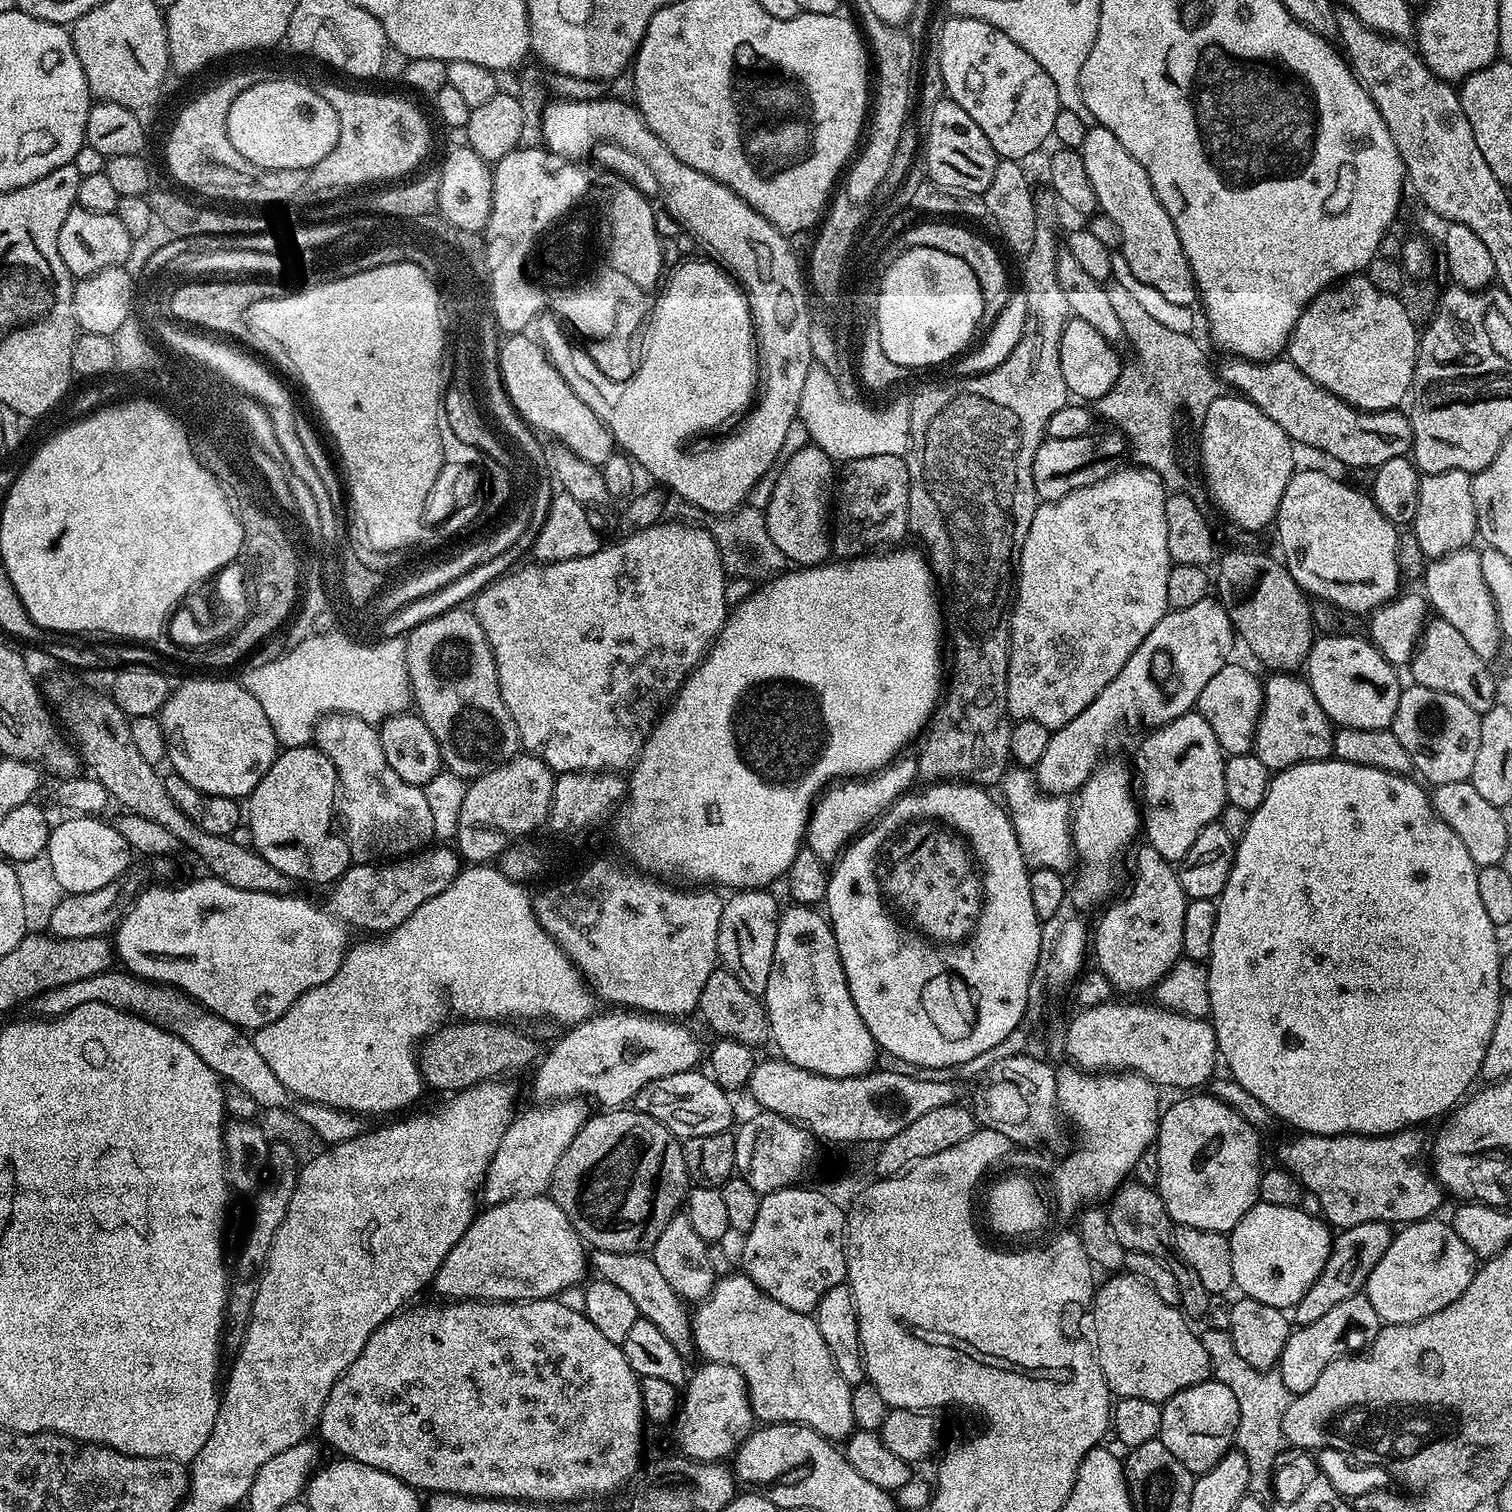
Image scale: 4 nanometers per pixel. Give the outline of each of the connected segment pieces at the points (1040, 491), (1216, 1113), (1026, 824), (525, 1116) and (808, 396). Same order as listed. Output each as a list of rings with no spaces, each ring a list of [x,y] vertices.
[[[1119,430],[1111,431],[1100,433],[1097,431],[1095,434],[1078,438],[1044,439],[1038,446],[1038,454],[1034,454],[1034,466],[1032,467],[1037,497],[1044,502],[1057,500],[1115,472],[1123,461],[1120,459],[1126,456],[1126,436]]]
[[[1184,1094],[1181,1100],[1176,1100],[1172,1105],[1163,1109],[1160,1117],[1160,1126],[1156,1129],[1156,1139],[1154,1147],[1158,1154],[1158,1191],[1162,1202],[1166,1206],[1166,1210],[1170,1214],[1173,1225],[1179,1226],[1185,1224],[1191,1228],[1198,1230],[1210,1230],[1211,1232],[1231,1233],[1234,1226],[1238,1226],[1238,1222],[1258,1203],[1260,1195],[1258,1194],[1258,1186],[1260,1185],[1260,1173],[1262,1171],[1262,1163],[1260,1164],[1260,1136],[1261,1133],[1255,1128],[1251,1128],[1248,1123],[1234,1110],[1230,1110],[1230,1106],[1226,1106],[1226,1102],[1222,1102],[1218,1097],[1211,1094]]]
[[[1012,766],[1004,773],[1002,789],[1003,799],[1010,809],[1012,824],[1016,828],[1018,846],[1022,850],[1022,858],[1029,869],[1041,868],[1067,873],[1067,868],[1074,864],[1074,849],[1072,846],[1072,814],[1073,805],[1068,804],[1063,795],[1042,794],[1042,789],[1036,783],[1035,775],[1027,767]]]
[[[583,1099],[557,1100],[545,1103],[540,1108],[528,1108],[513,1119],[512,1125],[502,1134],[502,1142],[498,1142],[498,1150],[494,1150],[494,1158],[484,1175],[482,1200],[485,1205],[501,1204],[523,1196],[542,1196],[551,1189],[554,1166],[558,1166],[558,1158],[566,1154],[566,1146],[574,1142],[574,1134],[586,1123],[590,1115],[589,1105]]]
[[[814,366],[806,374],[798,418],[806,424],[811,443],[836,462],[870,458],[870,454],[904,456],[910,442],[909,409],[900,404],[871,408],[856,400],[844,400],[844,391],[822,367]]]

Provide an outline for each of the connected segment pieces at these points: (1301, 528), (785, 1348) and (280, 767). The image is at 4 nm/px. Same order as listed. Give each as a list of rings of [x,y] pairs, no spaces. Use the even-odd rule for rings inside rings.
[[[1308,468],[1305,472],[1300,470],[1293,471],[1290,482],[1282,494],[1282,502],[1276,511],[1274,528],[1280,531],[1280,548],[1284,551],[1282,555],[1283,563],[1286,565],[1294,582],[1303,588],[1309,597],[1317,596],[1320,600],[1329,600],[1336,608],[1341,608],[1344,612],[1364,612],[1370,614],[1373,609],[1380,608],[1386,601],[1391,600],[1393,596],[1401,591],[1400,585],[1400,560],[1396,557],[1396,532],[1397,525],[1388,521],[1386,516],[1378,510],[1378,506],[1373,502],[1371,495],[1367,491],[1359,492],[1356,488],[1351,488],[1348,484],[1343,484],[1340,480],[1335,480],[1328,472],[1319,472],[1316,468]]]
[[[740,1270],[721,1275],[707,1300],[699,1301],[695,1308],[691,1313],[695,1351],[701,1352],[705,1361],[729,1364],[743,1374],[752,1415],[757,1421],[764,1424],[801,1424],[830,1441],[847,1441],[854,1431],[854,1413],[850,1411],[852,1388],[842,1374],[838,1374],[838,1366],[834,1366],[834,1358],[830,1358],[830,1346],[826,1346],[815,1319],[809,1313],[790,1310],[790,1306],[774,1302],[774,1298],[758,1290],[752,1279]]]
[[[305,746],[303,748],[284,748],[277,755],[275,762],[270,766],[270,770],[266,770],[266,774],[262,778],[262,782],[258,782],[258,786],[254,786],[254,790],[246,797],[246,826],[252,835],[252,848],[259,856],[266,858],[266,862],[270,862],[270,866],[274,866],[274,870],[278,870],[283,876],[288,876],[293,882],[300,880],[309,880],[312,884],[331,885],[340,879],[345,872],[348,871],[353,863],[353,858],[348,852],[348,841],[343,835],[332,825],[332,819],[338,816],[338,785],[336,782],[336,767],[334,762],[330,762],[330,758],[326,758],[326,754],[315,746]]]

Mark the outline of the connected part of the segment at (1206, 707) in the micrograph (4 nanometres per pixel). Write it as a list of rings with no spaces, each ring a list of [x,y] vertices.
[[[1229,662],[1206,682],[1202,694],[1198,698],[1195,711],[1200,713],[1206,722],[1210,722],[1210,730],[1214,730],[1214,738],[1218,738],[1218,746],[1228,756],[1246,754],[1253,751],[1256,742],[1256,727],[1260,721],[1260,711],[1264,708],[1264,685],[1261,677],[1256,677],[1248,668]]]

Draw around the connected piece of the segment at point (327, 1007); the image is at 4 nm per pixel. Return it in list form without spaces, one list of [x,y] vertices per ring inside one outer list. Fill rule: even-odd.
[[[465,867],[457,872],[454,883],[446,886],[446,890],[442,890],[442,894],[438,894],[434,898],[428,899],[422,906],[418,906],[418,910],[414,910],[414,914],[410,914],[410,918],[406,918],[406,922],[402,922],[391,932],[377,935],[375,938],[360,938],[360,941],[357,939],[345,952],[344,961],[340,963],[340,969],[338,974],[334,974],[334,978],[330,978],[330,981],[300,995],[295,1000],[294,1005],[290,1006],[290,1010],[281,1018],[267,1024],[266,1027],[257,1029],[252,1037],[258,1054],[262,1055],[266,1064],[270,1066],[270,1070],[277,1075],[278,1080],[287,1089],[290,1089],[295,1097],[316,1101],[331,1108],[346,1109],[348,1112],[355,1112],[360,1116],[367,1116],[366,1114],[396,1112],[399,1108],[414,1103],[420,1096],[422,1077],[420,1074],[414,1074],[414,1072],[420,1072],[420,1070],[414,1070],[418,1060],[410,1060],[410,1068],[404,1064],[404,1050],[406,1050],[404,1030],[408,1030],[404,1026],[410,1026],[410,1040],[420,1042],[449,1019],[448,1008],[452,1012],[457,1012],[460,1015],[457,1017],[463,1018],[465,1021],[495,1020],[504,1022],[512,1018],[508,1016],[521,1016],[524,1020],[553,1020],[556,1024],[571,1026],[590,1019],[597,1011],[597,997],[584,983],[580,971],[572,965],[570,958],[560,949],[560,945],[552,941],[550,934],[546,934],[546,930],[542,930],[542,926],[532,909],[533,897],[530,894],[528,896],[524,888],[523,883],[511,880],[509,876],[500,871],[499,867]],[[404,1014],[406,1014],[406,1020],[410,1024],[398,1024],[398,1018],[402,1018]]]

